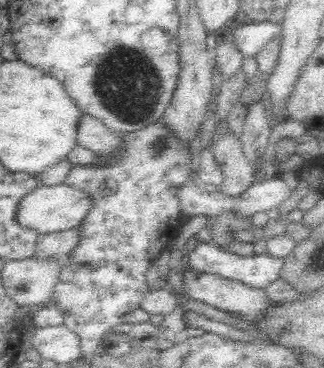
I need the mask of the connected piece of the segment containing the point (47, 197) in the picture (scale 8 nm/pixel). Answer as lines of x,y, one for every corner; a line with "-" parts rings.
65,183
59,185
41,184
35,191
21,199
17,212
18,220
21,225
28,225
41,234
61,231
61,229
79,226
87,217
90,209
93,209
94,202
93,196
83,189
71,187

